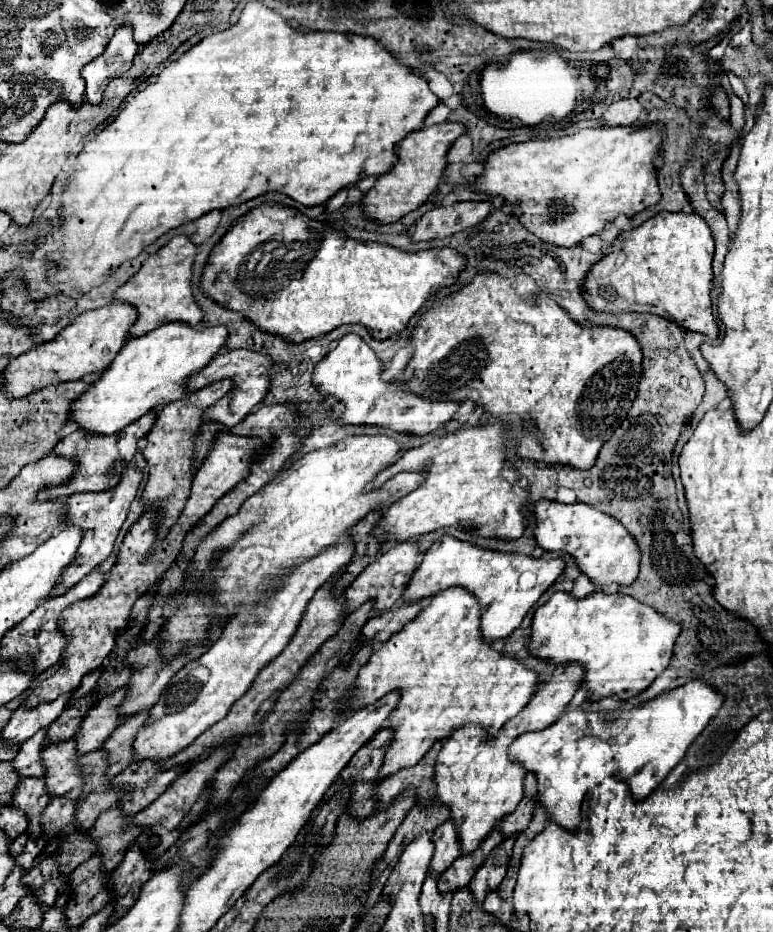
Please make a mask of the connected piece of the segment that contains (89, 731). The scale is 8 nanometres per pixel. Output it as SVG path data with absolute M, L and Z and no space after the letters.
M125 689L115 691L113 695L101 699L91 713L83 719L83 725L77 733L79 737L79 753L91 753L95 749L101 749L105 739L123 723L119 717L119 703L125 697Z

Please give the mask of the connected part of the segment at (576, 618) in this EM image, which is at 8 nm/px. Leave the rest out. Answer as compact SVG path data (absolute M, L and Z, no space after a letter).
M601 591L591 593L585 599L575 599L569 593L553 593L551 599L535 611L531 625L531 641L527 645L529 653L537 659L549 661L559 667L567 667L571 663L579 663L585 671L581 679L581 687L587 689L587 701L601 701L605 697L617 697L627 701L647 689L653 679L663 673L673 657L673 645L679 637L679 623L673 623L665 615L657 613L653 607L635 601L629 595L605 595Z

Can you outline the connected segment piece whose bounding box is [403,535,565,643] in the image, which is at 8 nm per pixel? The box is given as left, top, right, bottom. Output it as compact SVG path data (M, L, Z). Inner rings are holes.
M445 535L435 541L431 549L423 555L419 569L415 569L411 577L411 585L407 585L407 593L403 593L403 601L419 601L425 597L433 597L435 593L441 593L449 587L463 587L477 597L483 609L479 627L483 629L483 637L495 643L509 637L521 625L527 611L555 583L563 569L565 563L559 557L545 561L527 555L497 553Z

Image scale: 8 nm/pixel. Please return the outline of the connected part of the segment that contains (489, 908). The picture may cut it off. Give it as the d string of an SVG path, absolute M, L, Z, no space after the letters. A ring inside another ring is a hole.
M493 891L493 893L489 893L489 897L483 903L483 911L489 913L489 915L499 915L503 905L505 905L505 901L497 895L497 891Z

